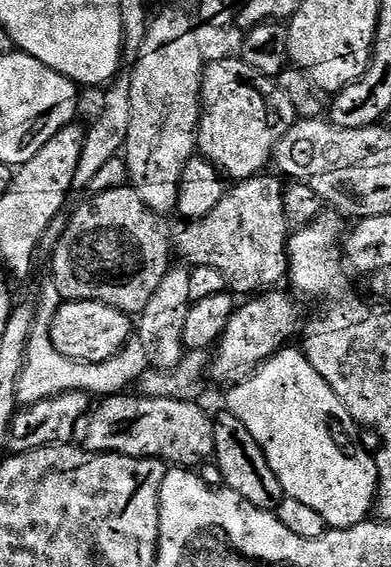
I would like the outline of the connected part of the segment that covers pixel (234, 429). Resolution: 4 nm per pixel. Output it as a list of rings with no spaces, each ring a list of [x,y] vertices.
[[[222,412],[222,415],[217,415],[214,448],[216,459],[218,458],[218,470],[226,481],[223,483],[240,496],[244,496],[244,500],[248,500],[254,506],[273,511],[284,497],[280,480],[276,472],[272,472],[266,453],[256,442],[256,437],[252,436],[248,428],[232,413]]]

